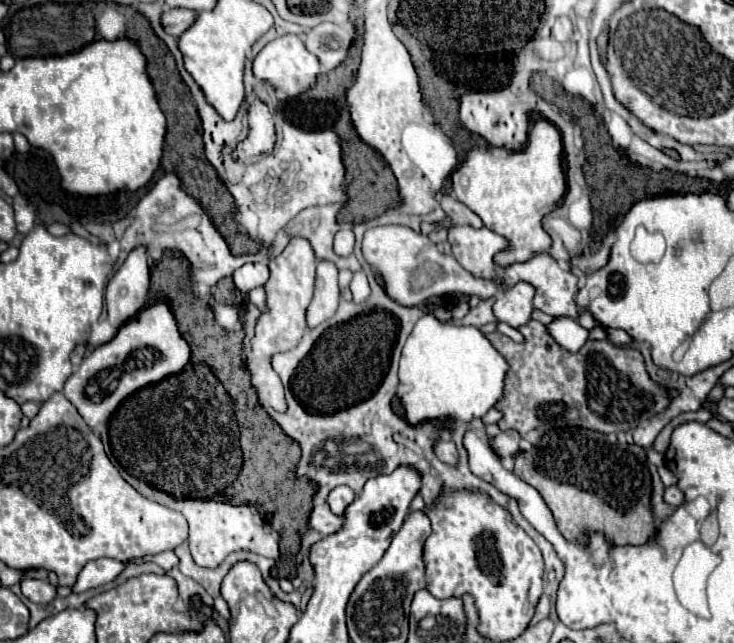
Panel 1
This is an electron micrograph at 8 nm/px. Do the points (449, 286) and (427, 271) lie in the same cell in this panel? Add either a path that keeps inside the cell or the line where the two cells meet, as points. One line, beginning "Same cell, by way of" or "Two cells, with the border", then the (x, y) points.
Same cell, by way of (441, 275)

